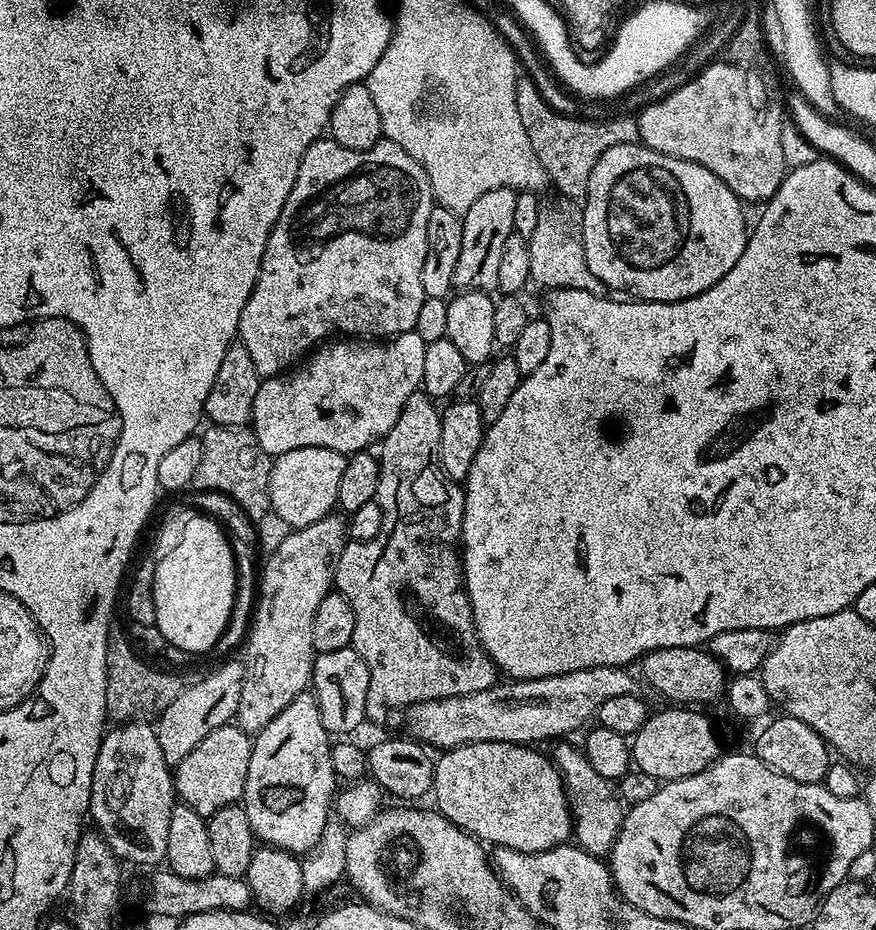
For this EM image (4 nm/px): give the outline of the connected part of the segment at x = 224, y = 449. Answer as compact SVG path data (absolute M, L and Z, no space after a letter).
M251 427L206 428L202 432L202 463L198 466L198 474L194 474L191 487L201 488L204 492L221 492L222 495L229 496L249 516L249 521L260 520L267 512L272 511L268 487L273 457L268 456L262 446L258 446L258 438Z

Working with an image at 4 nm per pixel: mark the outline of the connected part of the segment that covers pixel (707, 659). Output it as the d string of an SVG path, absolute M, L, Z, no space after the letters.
M674 646L673 648L659 648L658 650L654 650L653 652L647 652L644 657L639 661L638 667L640 667L639 675L642 677L644 675L644 680L649 684L650 687L653 688L654 691L657 692L660 696L665 696L665 701L671 702L676 706L704 706L700 704L712 704L716 699L723 697L726 692L726 670L721 666L714 657L709 654L703 647L697 646L695 648L683 648L682 646Z

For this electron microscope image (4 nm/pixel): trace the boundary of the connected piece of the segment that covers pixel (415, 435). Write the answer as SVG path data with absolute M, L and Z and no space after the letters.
M422 390L410 394L406 398L406 406L402 406L402 414L398 414L398 422L386 433L382 443L379 445L378 459L380 462L380 477L378 478L378 490L375 501L382 510L382 530L374 538L366 542L345 543L342 554L338 558L334 569L334 588L341 592L350 602L354 610L354 634L350 645L366 662L366 670L370 670L370 690L366 690L366 717L376 724L384 724L395 712L403 713L418 702L427 700L441 700L451 696L462 694L474 694L478 690L492 688L498 682L498 669L496 663L489 658L474 626L474 614L470 606L468 592L464 589L464 570L462 567L462 552L458 545L461 543L460 531L464 521L464 494L463 491L456 492L444 471L440 469L440 439L442 438L442 426L440 425L441 409L436 408L437 401L428 396Z

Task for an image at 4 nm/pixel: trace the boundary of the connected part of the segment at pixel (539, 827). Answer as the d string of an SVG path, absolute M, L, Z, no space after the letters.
M474 742L441 751L432 779L435 807L450 823L488 846L545 852L569 843L574 825L564 780L551 759L536 751L540 750L506 742Z

